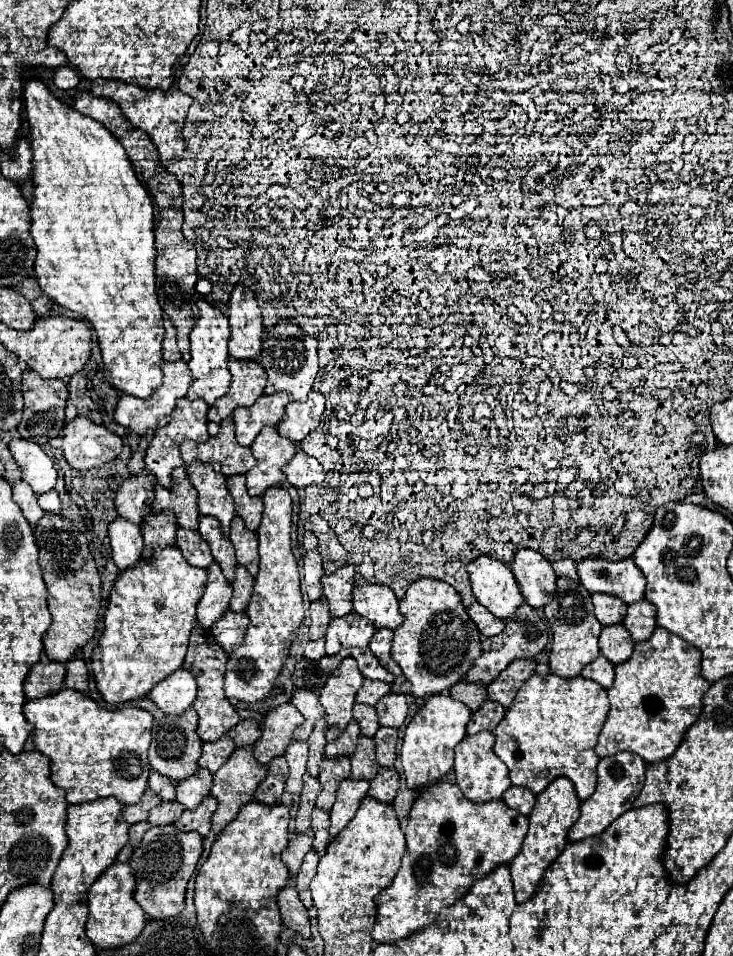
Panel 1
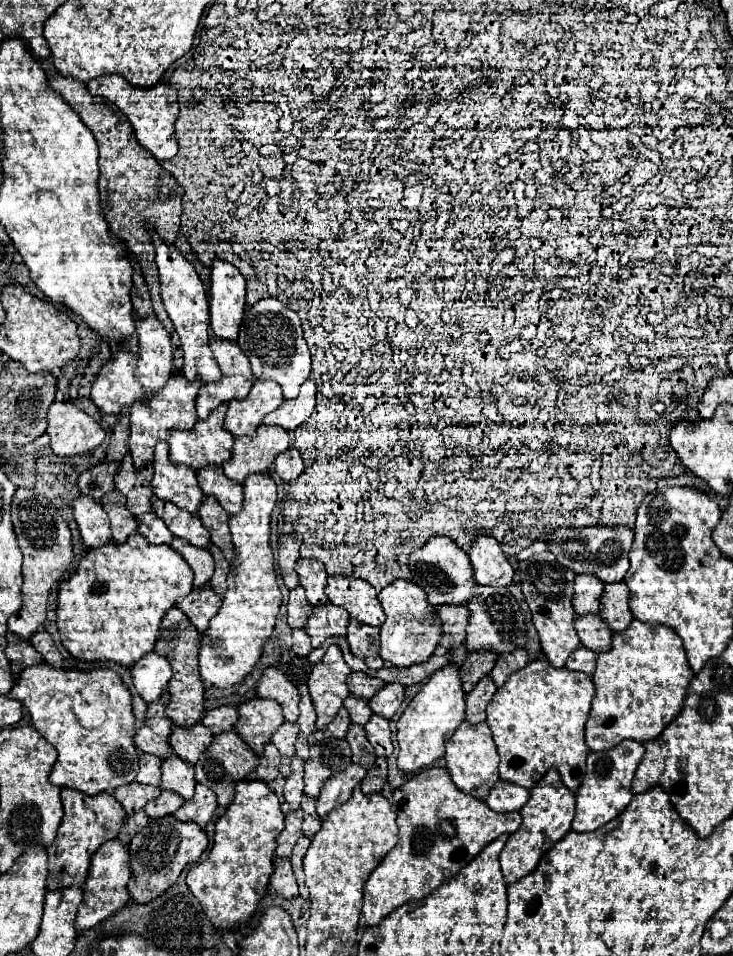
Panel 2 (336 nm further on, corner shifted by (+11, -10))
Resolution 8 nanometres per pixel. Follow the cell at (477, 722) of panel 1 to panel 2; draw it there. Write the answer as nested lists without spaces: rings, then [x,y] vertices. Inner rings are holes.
[[[483,676],[479,680],[479,684],[465,696],[465,704],[467,704],[467,718],[465,720],[469,724],[485,722],[485,706],[493,698],[495,690],[497,690],[497,686],[493,684],[491,676]]]

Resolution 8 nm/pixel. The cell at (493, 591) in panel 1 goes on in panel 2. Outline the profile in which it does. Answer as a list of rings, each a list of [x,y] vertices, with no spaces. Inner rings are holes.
[[[431,536],[423,548],[411,552],[409,570],[413,574],[413,582],[425,590],[427,600],[433,606],[467,604],[469,596],[473,596],[473,588],[477,586],[467,554],[447,536]]]

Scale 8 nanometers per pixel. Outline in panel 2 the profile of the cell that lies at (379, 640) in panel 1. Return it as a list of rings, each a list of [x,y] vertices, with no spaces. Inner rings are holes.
[[[351,618],[347,626],[347,642],[351,646],[351,652],[369,668],[383,668],[383,660],[379,656],[379,628],[365,626],[363,622]]]

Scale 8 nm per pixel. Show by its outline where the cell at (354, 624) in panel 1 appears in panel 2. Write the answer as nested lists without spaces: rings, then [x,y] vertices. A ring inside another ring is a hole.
[[[323,604],[323,606],[313,606],[305,632],[311,638],[311,646],[319,648],[327,638],[333,636],[345,638],[347,624],[349,624],[349,614],[341,606]]]

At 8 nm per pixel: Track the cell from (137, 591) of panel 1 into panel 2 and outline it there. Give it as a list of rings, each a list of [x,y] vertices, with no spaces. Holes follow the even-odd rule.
[[[131,534],[123,544],[117,544],[117,542],[107,542],[99,548],[89,548],[83,556],[81,556],[81,562],[77,566],[77,570],[71,574],[69,580],[63,580],[59,586],[57,586],[57,626],[59,626],[59,636],[61,636],[61,644],[79,660],[85,660],[85,662],[119,662],[121,666],[131,666],[135,664],[143,654],[147,654],[149,650],[153,650],[153,644],[157,640],[157,632],[159,632],[159,624],[161,624],[161,618],[165,616],[165,612],[169,610],[169,606],[175,606],[175,600],[179,596],[187,596],[189,592],[193,590],[193,570],[189,568],[189,564],[179,556],[179,552],[175,552],[173,548],[169,548],[169,544],[163,544],[163,546],[153,546],[149,544],[141,534]]]

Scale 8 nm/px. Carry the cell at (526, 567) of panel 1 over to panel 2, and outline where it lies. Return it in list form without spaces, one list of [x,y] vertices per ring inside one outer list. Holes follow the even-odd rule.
[[[483,534],[475,536],[467,556],[471,560],[477,584],[497,586],[497,588],[511,584],[513,568],[493,536],[483,536]]]

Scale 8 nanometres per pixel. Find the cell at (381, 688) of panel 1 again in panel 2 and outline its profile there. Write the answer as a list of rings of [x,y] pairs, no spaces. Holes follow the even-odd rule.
[[[351,672],[349,678],[347,678],[347,686],[349,686],[349,692],[353,696],[359,696],[359,698],[369,700],[371,696],[375,696],[385,686],[385,682],[379,680],[379,678],[367,676],[363,672]]]

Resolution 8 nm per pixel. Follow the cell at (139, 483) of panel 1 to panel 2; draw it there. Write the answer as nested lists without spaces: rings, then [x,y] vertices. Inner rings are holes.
[[[101,462],[97,466],[91,466],[89,470],[81,472],[81,476],[77,480],[79,490],[83,494],[91,496],[93,500],[101,502],[101,496],[115,490],[113,476],[117,470],[119,470],[119,462]]]

